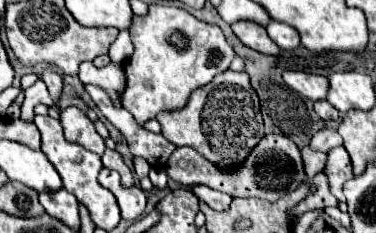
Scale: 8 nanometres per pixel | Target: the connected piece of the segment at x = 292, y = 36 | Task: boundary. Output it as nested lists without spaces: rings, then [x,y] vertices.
[[[272,20],[272,22],[266,26],[266,30],[268,30],[268,36],[270,36],[282,50],[294,50],[294,48],[300,46],[300,34],[298,34],[292,26],[288,26],[288,24],[284,24],[284,22]]]

